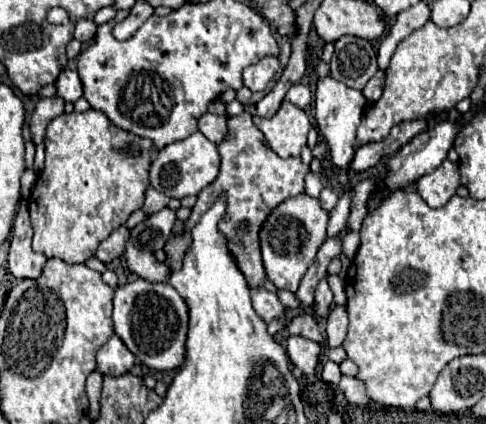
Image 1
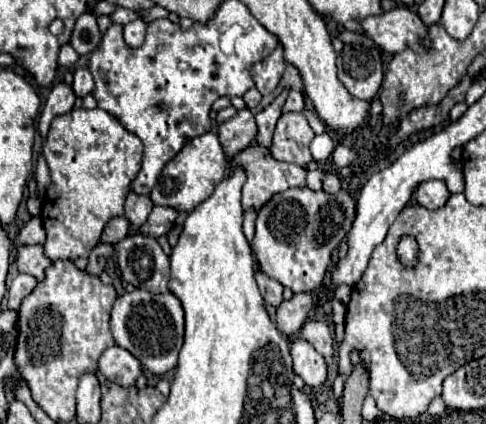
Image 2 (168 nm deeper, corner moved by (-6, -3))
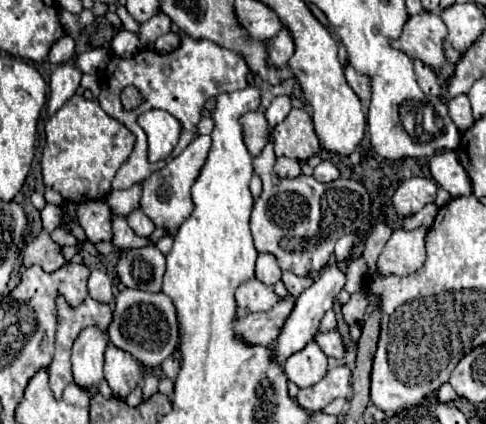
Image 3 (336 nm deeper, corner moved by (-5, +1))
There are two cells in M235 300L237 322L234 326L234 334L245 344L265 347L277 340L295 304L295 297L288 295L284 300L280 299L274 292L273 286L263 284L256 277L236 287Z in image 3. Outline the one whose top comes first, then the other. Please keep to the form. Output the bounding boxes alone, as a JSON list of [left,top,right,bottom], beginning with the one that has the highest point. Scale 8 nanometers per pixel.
[[235,277,281,319],[234,295,295,346]]

